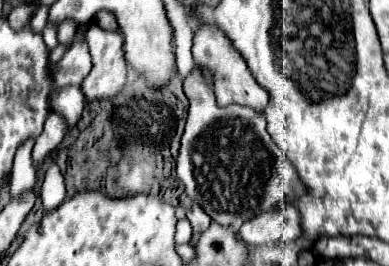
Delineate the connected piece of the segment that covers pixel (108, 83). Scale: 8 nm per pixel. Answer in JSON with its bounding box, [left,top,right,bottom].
[82,22,128,102]

